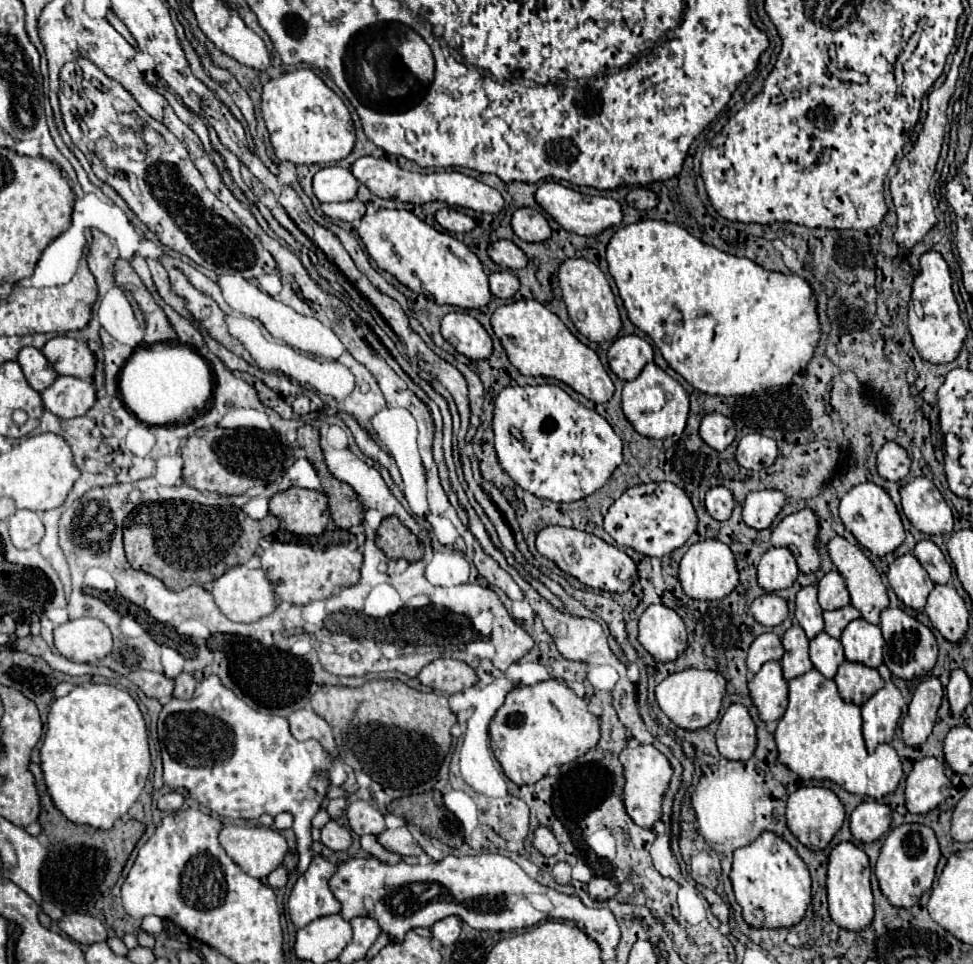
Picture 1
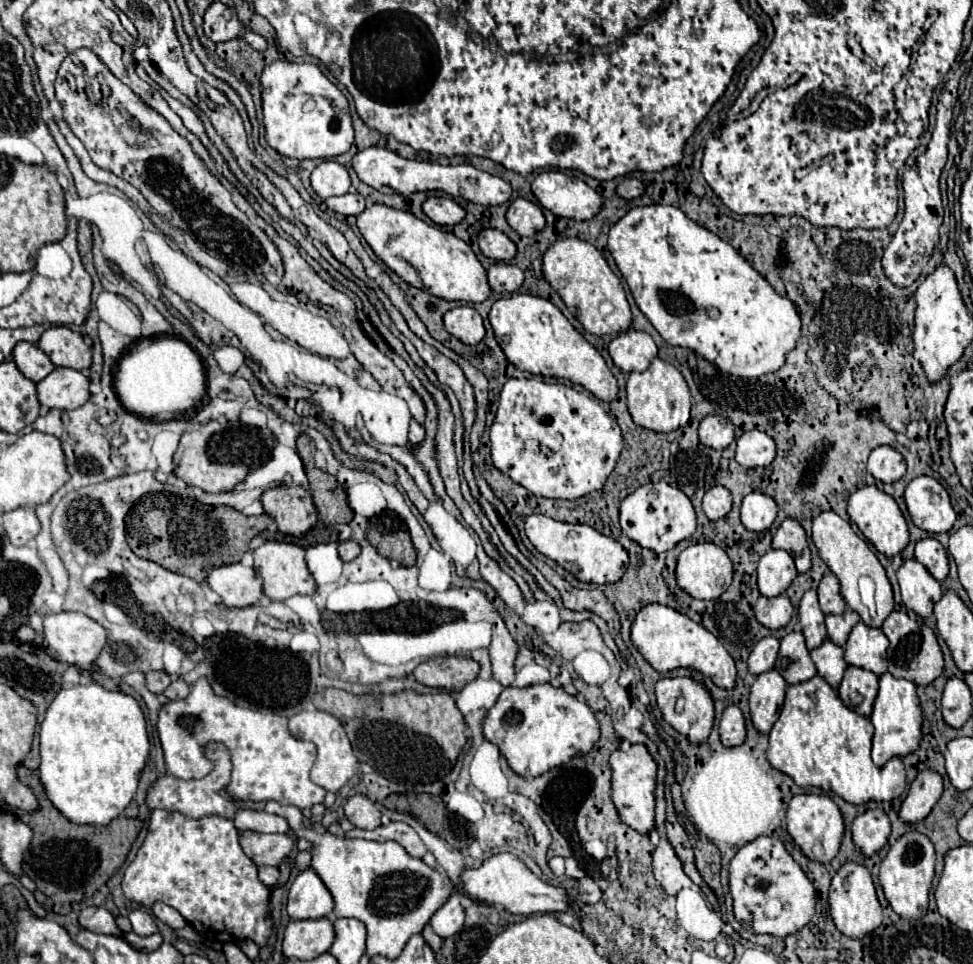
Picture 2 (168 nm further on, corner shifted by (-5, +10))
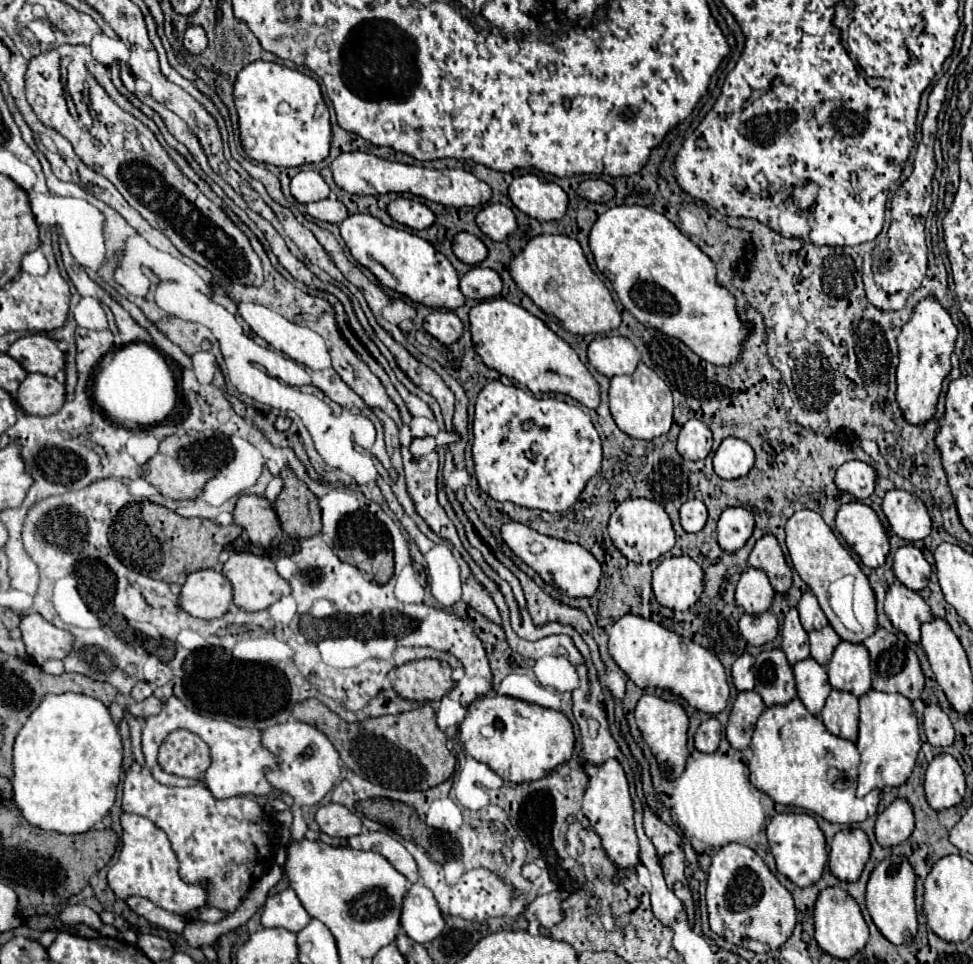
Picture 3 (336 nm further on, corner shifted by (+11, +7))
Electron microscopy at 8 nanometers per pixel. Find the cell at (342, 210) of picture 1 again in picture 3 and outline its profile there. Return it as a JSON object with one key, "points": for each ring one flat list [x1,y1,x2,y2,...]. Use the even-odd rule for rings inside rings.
{"points":[[328,197,316,203,308,203,306,211,310,217,318,219,318,221,326,221,326,223,342,223,348,217,348,211,344,207,344,203,340,203,336,197]]}

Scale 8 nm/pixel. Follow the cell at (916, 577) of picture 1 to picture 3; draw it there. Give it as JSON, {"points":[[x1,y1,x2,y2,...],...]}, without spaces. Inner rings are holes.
{"points":[[894,583,886,593,884,611,890,623,902,631,908,641,920,645,920,625,932,619,930,607,920,593,906,589,902,583]]}

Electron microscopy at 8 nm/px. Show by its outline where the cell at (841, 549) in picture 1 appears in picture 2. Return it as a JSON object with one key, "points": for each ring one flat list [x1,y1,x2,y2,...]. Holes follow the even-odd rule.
{"points":[[822,512,820,516,814,518,814,522,812,522,812,540,814,540,814,544,820,552,820,558,828,564,828,568,840,580,840,592,842,592,844,600,848,602,848,606,852,610,856,610,860,614,862,622,866,622,868,626,880,626,884,622,884,618,894,610,894,598,892,598,892,586,890,586,890,580,886,576,886,570,878,562,876,554,852,530,852,526,846,520,842,520,836,512],[860,576,868,576,876,582,876,616,874,618,870,616,868,608,860,602,860,592,858,592,858,578]]}

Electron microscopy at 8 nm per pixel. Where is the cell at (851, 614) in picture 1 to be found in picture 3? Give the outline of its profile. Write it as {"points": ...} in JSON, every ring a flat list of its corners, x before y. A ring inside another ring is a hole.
{"points":[[830,625,820,629,820,631,812,631,810,633,810,655,812,655,812,659,820,665,826,665,838,643,840,643,840,637,836,635,836,631,832,631]]}

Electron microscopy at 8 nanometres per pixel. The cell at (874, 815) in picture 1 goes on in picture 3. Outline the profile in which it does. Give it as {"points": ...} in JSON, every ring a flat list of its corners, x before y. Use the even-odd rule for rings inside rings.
{"points":[[846,829,836,833,830,845,828,869,840,881,858,881,870,857,870,843,864,831]]}

